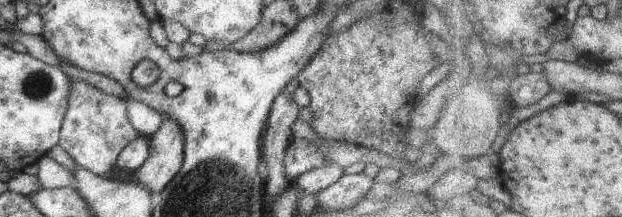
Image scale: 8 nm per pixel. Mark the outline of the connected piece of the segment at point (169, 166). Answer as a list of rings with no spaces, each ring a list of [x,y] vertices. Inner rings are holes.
[[[163,114],[160,117],[159,128],[147,138],[149,156],[133,171],[137,182],[154,198],[177,174],[184,157],[182,128],[171,117]]]

